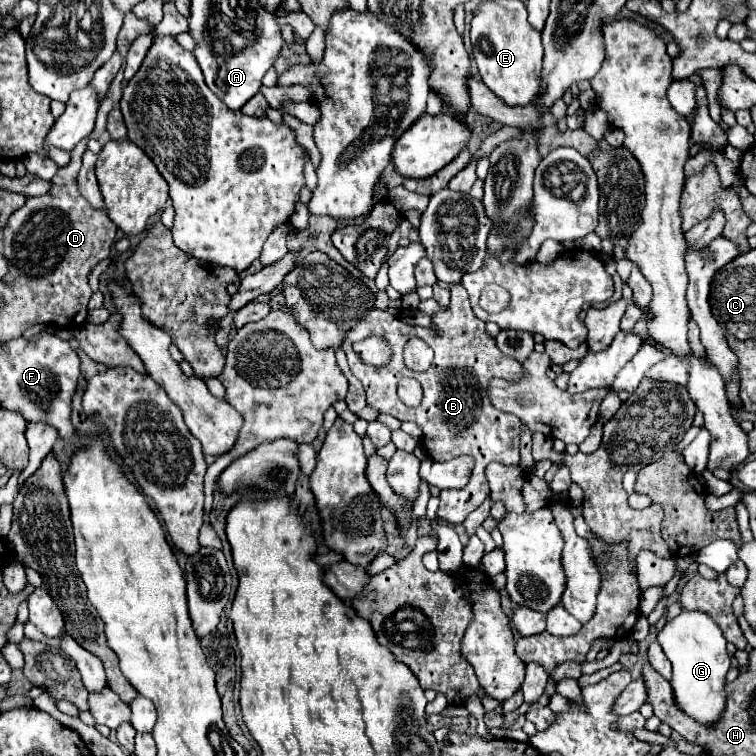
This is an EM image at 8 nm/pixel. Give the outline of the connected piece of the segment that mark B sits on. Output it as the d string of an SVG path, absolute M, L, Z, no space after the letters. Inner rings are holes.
M461 285L451 287L451 305L447 311L437 313L433 317L433 323L441 329L441 337L437 337L431 329L425 327L411 327L409 323L403 323L399 315L391 315L381 309L371 309L369 315L363 319L363 331L349 331L347 341L343 345L349 367L353 375L363 383L367 391L367 405L379 409L381 413L389 413L397 417L399 421L415 421L423 431L423 445L431 459L435 461L449 461L459 455L469 455L475 461L473 467L473 479L463 489L445 489L441 491L439 499L439 511L437 517L449 521L449 523L463 523L465 517L477 509L483 499L487 497L487 477L485 467L493 461L503 465L515 465L519 463L519 433L521 433L521 421L515 415L497 411L487 395L487 383L491 377L501 379L519 379L523 375L521 363L501 363L505 357L503 351L495 345L495 339L485 331L485 323L475 317L469 305L467 291ZM367 337L379 337L387 341L393 357L383 367L373 367L363 363L363 359L353 351L351 343L363 341ZM413 337L425 339L425 343L435 351L437 361L433 361L431 369L423 373L413 373L403 363L403 347ZM403 377L413 377L423 387L423 403L415 409L405 407L397 397L397 383Z

